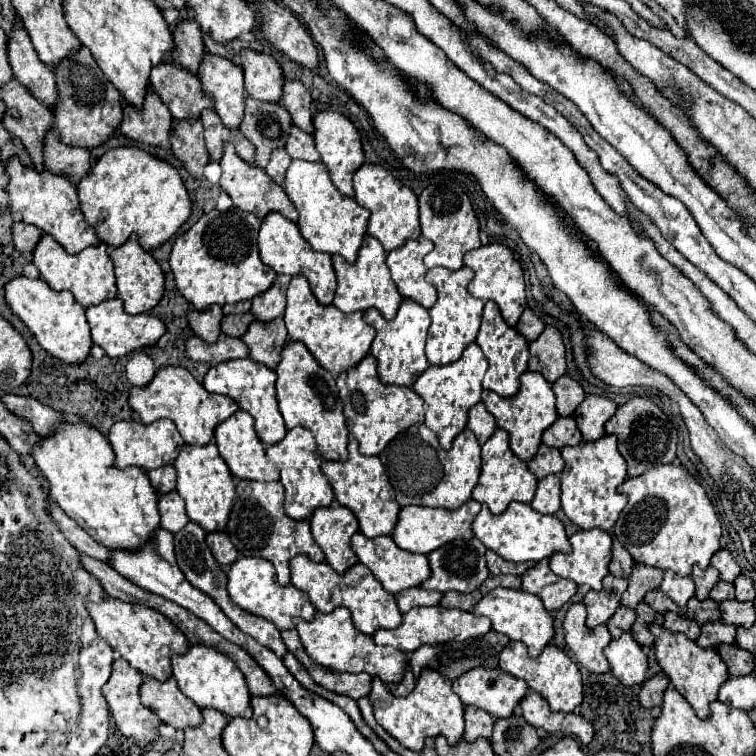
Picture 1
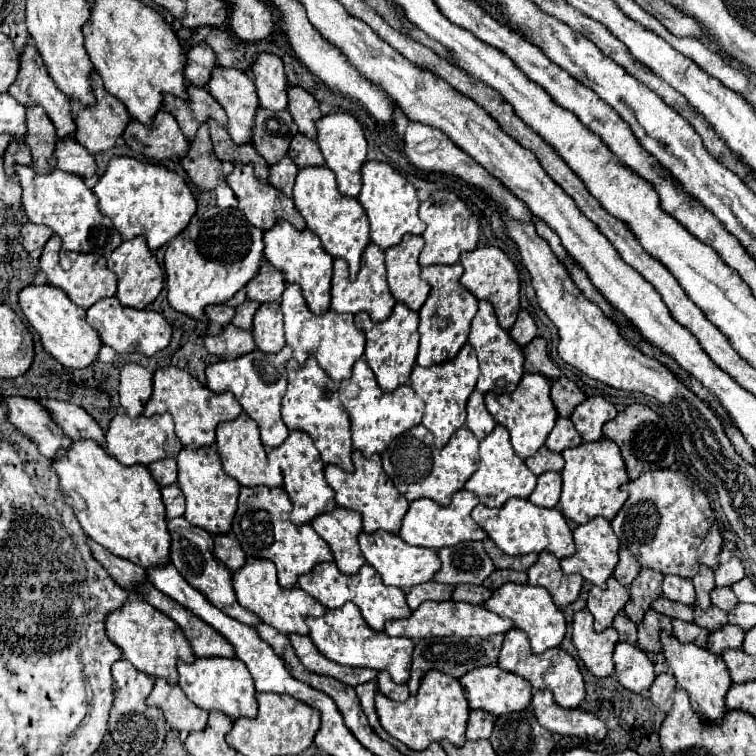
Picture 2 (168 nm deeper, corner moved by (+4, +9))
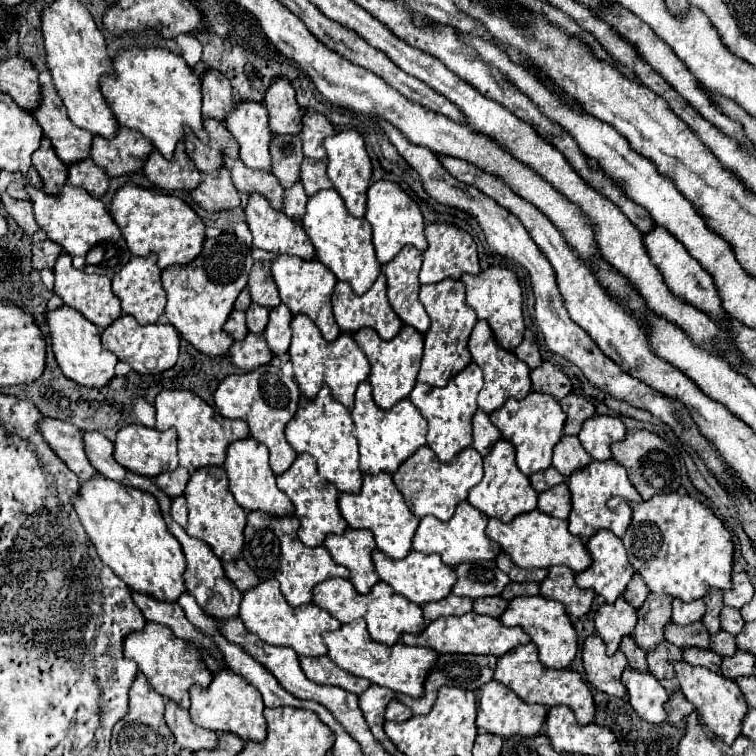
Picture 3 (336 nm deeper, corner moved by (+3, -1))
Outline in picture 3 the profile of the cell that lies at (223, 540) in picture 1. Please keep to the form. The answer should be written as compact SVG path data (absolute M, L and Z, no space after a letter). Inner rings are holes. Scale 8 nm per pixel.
M235 559L235 561L223 561L223 569L225 575L233 581L233 585L243 593L249 587L257 585L259 577L253 573L253 569L243 561L243 559Z

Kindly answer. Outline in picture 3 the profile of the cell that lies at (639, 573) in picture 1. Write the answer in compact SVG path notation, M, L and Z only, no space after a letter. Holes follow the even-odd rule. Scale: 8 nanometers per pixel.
M649 593L645 603L637 609L639 621L631 633L643 651L651 651L663 639L663 627L671 621L671 597Z

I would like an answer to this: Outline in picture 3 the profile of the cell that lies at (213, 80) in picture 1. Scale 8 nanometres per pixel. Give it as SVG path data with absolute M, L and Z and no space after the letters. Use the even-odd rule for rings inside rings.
M237 101L225 117L225 127L239 143L239 157L247 167L269 171L269 139L271 129L263 103Z

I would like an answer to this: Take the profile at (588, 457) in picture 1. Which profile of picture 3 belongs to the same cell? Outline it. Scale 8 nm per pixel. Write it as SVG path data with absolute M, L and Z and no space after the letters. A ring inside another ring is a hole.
M615 459L591 461L587 467L573 471L569 475L569 491L571 491L571 515L567 519L569 531L581 539L589 539L595 531L601 529L609 529L617 537L621 537L631 521L631 506L628 502L641 501L641 495L627 479L625 467L621 467Z

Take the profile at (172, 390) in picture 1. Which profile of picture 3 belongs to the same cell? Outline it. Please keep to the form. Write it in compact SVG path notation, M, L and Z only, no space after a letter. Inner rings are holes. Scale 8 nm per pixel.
M165 389L155 397L155 409L157 409L157 429L165 431L169 427L177 429L179 435L179 465L187 467L189 471L195 471L197 467L205 465L223 465L225 451L229 443L237 439L249 437L249 427L241 419L227 419L219 415L213 407L209 407L199 395L187 391L187 389Z

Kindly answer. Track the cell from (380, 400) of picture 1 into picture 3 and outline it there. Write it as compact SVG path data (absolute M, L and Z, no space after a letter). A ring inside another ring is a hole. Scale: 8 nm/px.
M367 381L359 383L355 393L355 405L351 409L351 419L355 425L355 437L359 441L359 463L363 473L393 473L401 465L401 461L421 445L425 445L427 435L427 421L421 411L409 401L403 399L391 409L381 409L373 403L371 385Z

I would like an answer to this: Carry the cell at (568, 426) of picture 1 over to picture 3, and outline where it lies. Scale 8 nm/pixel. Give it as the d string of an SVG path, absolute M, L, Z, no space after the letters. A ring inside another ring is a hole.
M563 435L561 441L553 449L553 467L559 469L565 477L569 477L571 471L577 471L585 467L591 461L589 453L583 449L577 437Z

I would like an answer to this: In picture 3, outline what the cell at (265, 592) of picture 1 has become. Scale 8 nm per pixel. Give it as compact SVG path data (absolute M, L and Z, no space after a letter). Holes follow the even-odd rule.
M275 579L259 581L255 587L243 593L241 607L239 607L239 619L245 623L249 631L259 635L269 645L285 645L297 651L297 655L309 655L319 657L327 655L327 647L321 639L325 631L335 631L341 627L339 621L335 621L333 615L329 615L325 609L309 603L301 607L291 607L285 597L279 591L279 583Z

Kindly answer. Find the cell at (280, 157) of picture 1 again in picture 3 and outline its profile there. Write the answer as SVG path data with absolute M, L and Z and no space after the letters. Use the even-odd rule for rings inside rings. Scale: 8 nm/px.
M297 181L293 187L285 189L285 201L283 201L283 211L295 219L297 223L301 223L301 217L305 213L305 203L307 203L307 195L303 191L303 185Z

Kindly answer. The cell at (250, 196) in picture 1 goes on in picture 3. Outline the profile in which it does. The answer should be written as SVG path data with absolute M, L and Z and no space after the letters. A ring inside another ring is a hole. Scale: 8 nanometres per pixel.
M249 193L247 205L245 205L245 221L247 221L249 229L251 229L255 247L267 249L267 251L271 251L275 255L287 253L287 255L297 255L301 259L313 259L315 257L313 243L309 241L309 237L303 231L303 227L297 221L293 221L291 217L287 217L283 211L275 211L263 195Z

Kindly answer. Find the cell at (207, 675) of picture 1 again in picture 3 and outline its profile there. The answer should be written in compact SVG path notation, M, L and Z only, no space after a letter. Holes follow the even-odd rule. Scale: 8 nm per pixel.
M221 669L213 675L209 687L191 687L191 719L195 725L211 731L227 731L239 735L243 741L261 741L267 735L267 723L263 717L263 699L261 693L245 681L241 675L233 673L231 669Z

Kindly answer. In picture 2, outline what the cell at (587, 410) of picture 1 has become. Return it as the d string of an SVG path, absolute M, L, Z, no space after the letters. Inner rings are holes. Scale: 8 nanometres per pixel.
M590 397L574 409L570 419L584 441L598 441L602 439L602 425L616 417L616 413L618 411L610 401L602 397Z

